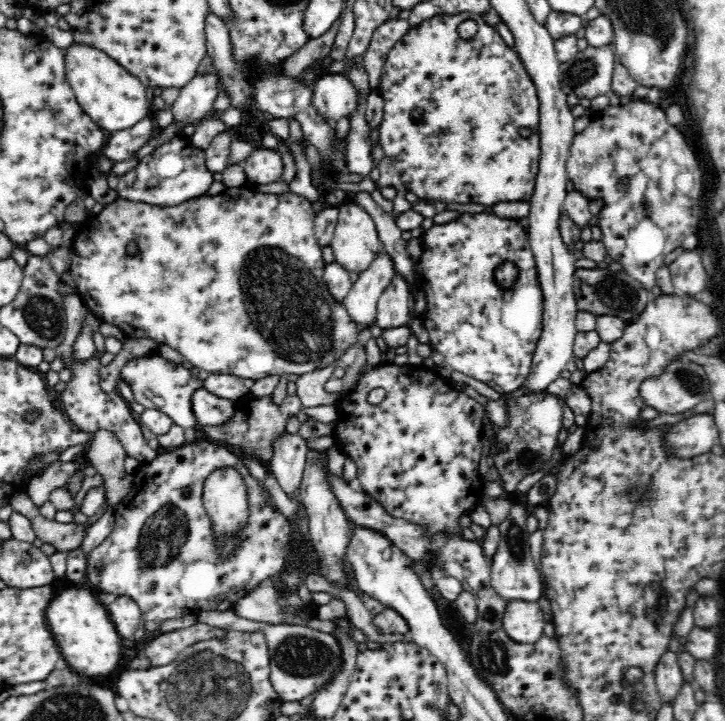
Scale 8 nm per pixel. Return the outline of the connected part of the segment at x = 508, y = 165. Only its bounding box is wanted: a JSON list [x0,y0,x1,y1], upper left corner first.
[378,12,542,206]

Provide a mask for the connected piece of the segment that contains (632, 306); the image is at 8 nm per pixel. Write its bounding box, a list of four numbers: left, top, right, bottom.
[572,268,651,323]

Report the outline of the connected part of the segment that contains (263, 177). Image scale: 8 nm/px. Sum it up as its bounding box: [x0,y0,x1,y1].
[241,148,284,186]

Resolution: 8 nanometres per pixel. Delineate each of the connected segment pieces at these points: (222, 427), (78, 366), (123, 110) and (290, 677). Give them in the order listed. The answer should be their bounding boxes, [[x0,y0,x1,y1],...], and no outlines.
[[196,392,337,467],[55,295,161,464],[63,42,148,133],[196,610,343,702]]

